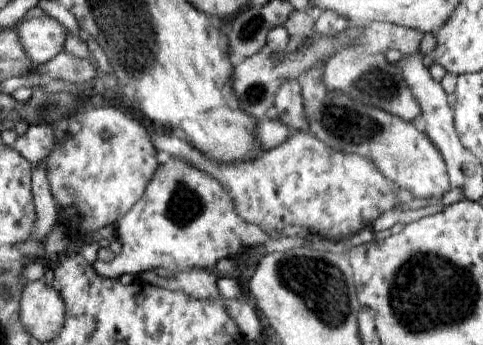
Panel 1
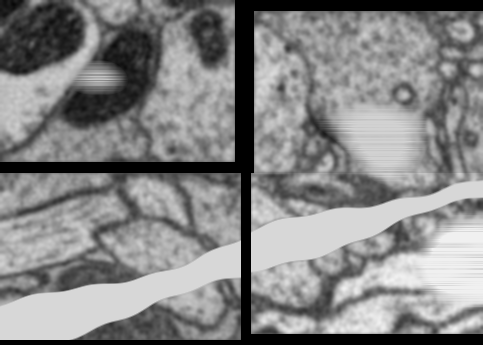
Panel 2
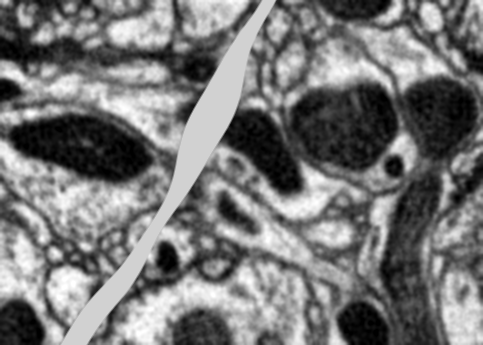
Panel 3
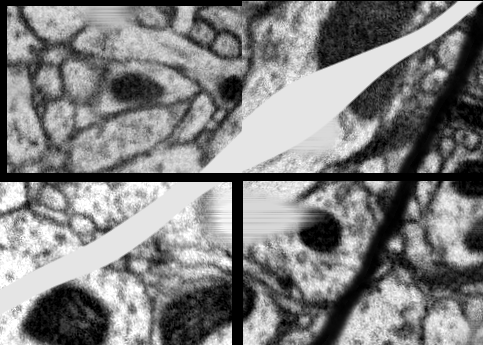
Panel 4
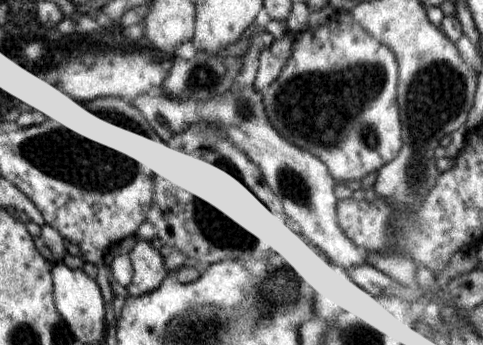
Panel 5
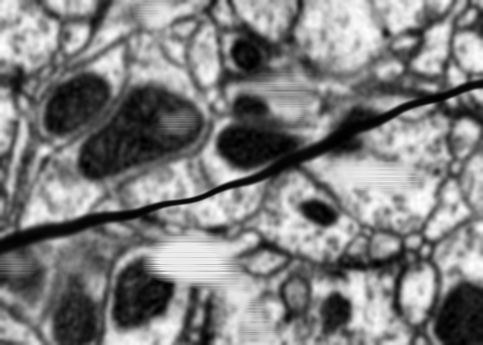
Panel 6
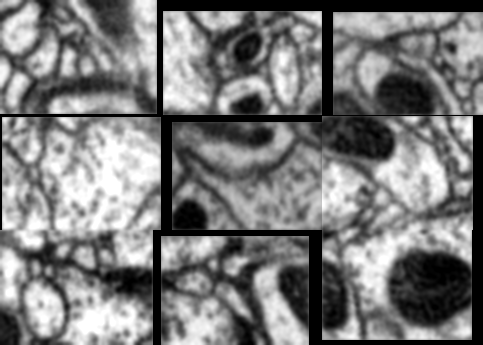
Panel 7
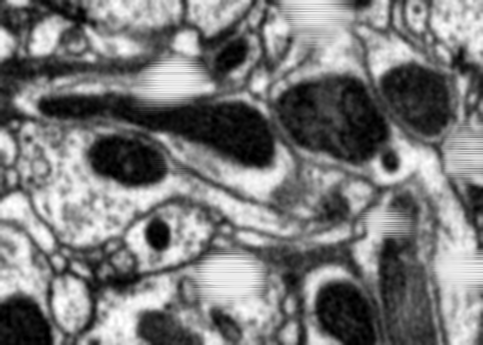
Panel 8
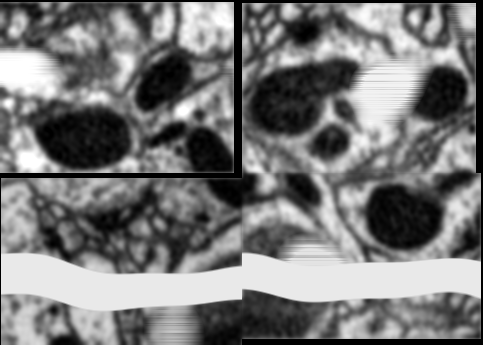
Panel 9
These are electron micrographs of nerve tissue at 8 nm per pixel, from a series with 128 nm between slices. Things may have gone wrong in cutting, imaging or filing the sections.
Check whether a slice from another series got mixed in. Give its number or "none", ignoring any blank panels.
2

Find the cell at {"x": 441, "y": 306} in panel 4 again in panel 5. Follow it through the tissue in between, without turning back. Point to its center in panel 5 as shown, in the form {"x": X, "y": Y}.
{"x": 79, "y": 299}

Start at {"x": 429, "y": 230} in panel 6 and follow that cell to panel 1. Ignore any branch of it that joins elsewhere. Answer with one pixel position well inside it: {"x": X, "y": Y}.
{"x": 46, "y": 217}

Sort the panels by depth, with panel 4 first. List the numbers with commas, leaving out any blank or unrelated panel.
4, 1, 7, 6, 8, 3, 5, 9

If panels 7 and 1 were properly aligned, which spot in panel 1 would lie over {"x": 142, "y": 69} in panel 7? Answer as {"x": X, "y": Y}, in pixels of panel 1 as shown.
{"x": 147, "y": 71}

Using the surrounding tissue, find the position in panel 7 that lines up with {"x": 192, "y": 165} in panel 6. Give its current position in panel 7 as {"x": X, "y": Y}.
{"x": 303, "y": 162}

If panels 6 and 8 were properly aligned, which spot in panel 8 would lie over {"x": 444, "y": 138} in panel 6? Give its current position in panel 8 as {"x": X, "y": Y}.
{"x": 36, "y": 144}

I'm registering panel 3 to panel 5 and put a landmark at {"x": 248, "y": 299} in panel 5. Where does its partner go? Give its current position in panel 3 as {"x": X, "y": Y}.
{"x": 271, "y": 290}

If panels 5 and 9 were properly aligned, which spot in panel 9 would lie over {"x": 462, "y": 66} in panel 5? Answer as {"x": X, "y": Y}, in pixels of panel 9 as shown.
{"x": 447, "y": 67}

